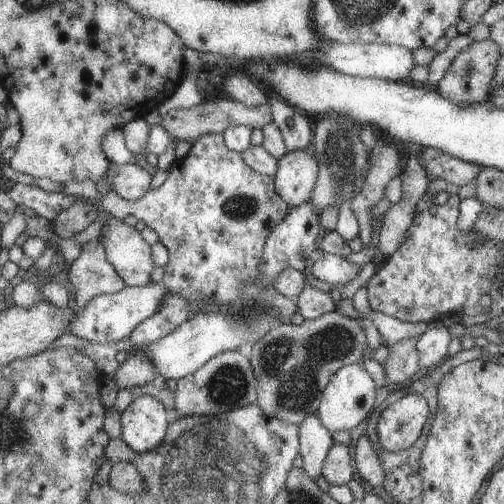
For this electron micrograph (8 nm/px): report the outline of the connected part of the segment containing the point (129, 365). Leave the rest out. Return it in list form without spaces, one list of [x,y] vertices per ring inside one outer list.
[[[132,352],[130,359],[123,363],[114,380],[121,389],[142,386],[158,375],[158,368],[150,356],[144,357],[142,352]]]

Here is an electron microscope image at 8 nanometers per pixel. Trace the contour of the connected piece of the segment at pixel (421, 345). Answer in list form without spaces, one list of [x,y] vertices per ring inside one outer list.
[[[432,328],[419,336],[417,350],[420,358],[420,369],[430,368],[442,362],[449,354],[448,345],[452,340],[448,328]]]

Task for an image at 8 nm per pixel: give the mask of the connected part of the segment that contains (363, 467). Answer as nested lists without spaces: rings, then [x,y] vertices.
[[[368,435],[361,436],[358,439],[354,458],[356,458],[356,468],[361,478],[373,487],[381,486],[384,483],[387,474],[384,460],[381,461],[378,458],[378,454],[376,454]]]

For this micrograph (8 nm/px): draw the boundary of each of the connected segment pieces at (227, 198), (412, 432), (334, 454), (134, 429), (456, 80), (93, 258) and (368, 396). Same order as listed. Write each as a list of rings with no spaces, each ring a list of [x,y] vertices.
[[[223,133],[204,134],[191,144],[187,155],[182,159],[175,159],[170,165],[170,172],[165,182],[156,189],[148,191],[138,200],[128,200],[116,191],[110,191],[98,201],[100,210],[120,218],[136,216],[144,220],[158,233],[159,241],[166,246],[169,252],[168,262],[163,266],[164,274],[161,283],[169,288],[172,294],[180,294],[186,298],[194,308],[196,300],[206,296],[222,310],[230,308],[230,304],[238,298],[246,300],[264,300],[272,306],[280,316],[280,322],[290,321],[292,316],[299,311],[295,299],[302,292],[306,277],[303,271],[294,268],[284,268],[278,278],[266,288],[258,286],[252,280],[258,280],[260,260],[264,256],[264,247],[272,230],[282,223],[284,216],[290,210],[290,205],[275,191],[275,177],[262,175],[249,166],[243,155],[227,147]]]
[[[409,392],[406,396],[393,399],[381,413],[377,423],[379,443],[386,452],[402,452],[410,448],[425,431],[430,416],[430,406],[424,396]]]
[[[332,445],[324,460],[322,475],[330,485],[346,485],[354,478],[352,458],[347,446]]]
[[[150,395],[132,401],[123,414],[124,437],[136,452],[150,452],[166,438],[168,412],[164,404]]]
[[[492,39],[482,42],[474,41],[464,52],[460,52],[454,58],[452,64],[449,64],[446,74],[440,82],[437,82],[435,88],[454,104],[480,104],[488,100],[498,60],[500,60],[500,46],[496,42],[492,42]]]
[[[101,236],[82,246],[81,255],[70,268],[70,281],[76,291],[77,304],[82,309],[102,294],[116,294],[127,287],[124,277],[110,262]]]
[[[360,361],[342,367],[332,375],[331,382],[327,384],[327,388],[323,392],[319,410],[316,412],[320,422],[331,433],[351,431],[371,414],[374,400],[376,400],[376,384],[370,375],[371,373],[364,368],[364,364],[360,364]]]

